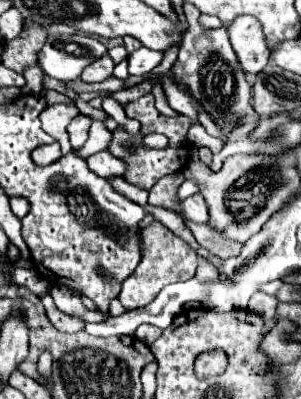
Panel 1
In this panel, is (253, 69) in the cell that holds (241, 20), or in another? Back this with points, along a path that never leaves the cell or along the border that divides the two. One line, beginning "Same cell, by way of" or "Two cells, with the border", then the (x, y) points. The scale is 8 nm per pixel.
Same cell, by way of (243, 45)

